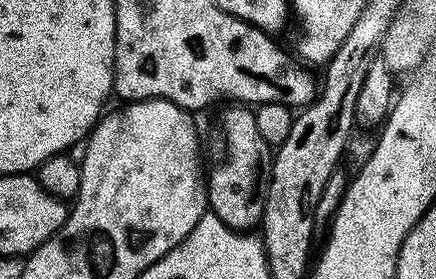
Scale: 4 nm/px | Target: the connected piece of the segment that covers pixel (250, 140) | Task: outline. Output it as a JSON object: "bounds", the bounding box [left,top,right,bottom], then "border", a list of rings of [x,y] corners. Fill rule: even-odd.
{"bounds":[205,102,273,230],"border":[[[238,102],[228,103],[228,108],[219,116],[219,136],[223,139],[223,153],[205,176],[207,189],[207,207],[221,222],[225,222],[230,228],[236,230],[255,230],[262,225],[263,211],[265,210],[265,198],[269,190],[269,178],[271,177],[271,161],[273,159],[272,145],[261,138],[257,130],[257,118],[254,111],[246,104]]]}

